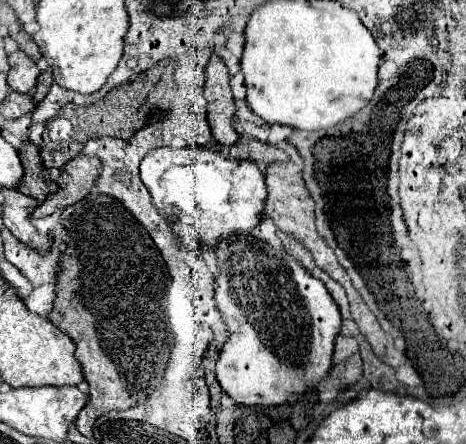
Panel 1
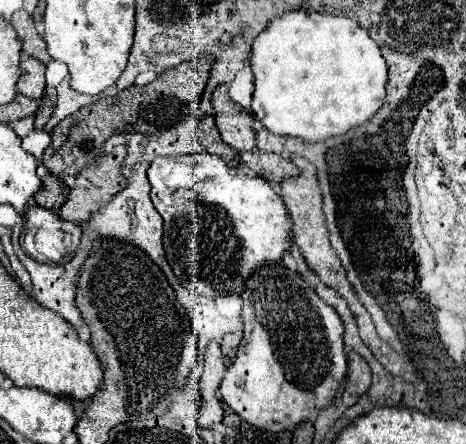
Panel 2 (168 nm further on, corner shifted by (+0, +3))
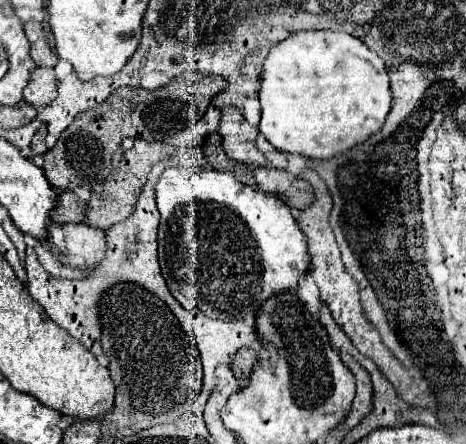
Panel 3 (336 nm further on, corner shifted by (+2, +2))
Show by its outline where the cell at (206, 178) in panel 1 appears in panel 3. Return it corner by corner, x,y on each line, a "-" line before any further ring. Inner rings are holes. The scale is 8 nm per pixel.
166,168
158,186
156,186
156,202
158,202
158,210
162,214
160,218
160,228
158,228
158,256
160,256
160,268
162,268
162,276
168,284
168,290
172,292
172,296
190,310
198,310
210,318
216,320
224,320
224,322
232,322
232,320
242,320
248,314
256,314
262,306
262,302
266,302
268,298
280,294
280,292
288,292
288,290
296,290
298,288
298,280
302,274
306,274
310,270
310,256
308,256
308,246
306,246
306,236
300,230
298,222
292,216
292,210
278,200
276,196
266,194
264,190
254,190
238,180
234,180
234,176
230,172
214,172
214,170
202,170
202,168

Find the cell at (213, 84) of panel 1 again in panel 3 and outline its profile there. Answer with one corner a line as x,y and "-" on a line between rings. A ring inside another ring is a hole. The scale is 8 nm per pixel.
224,108
220,120
220,136
226,154
248,166
268,166
264,154
256,146
258,128
250,126
238,108

